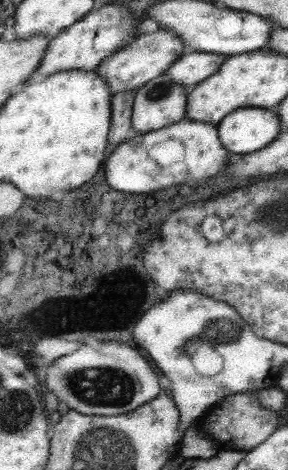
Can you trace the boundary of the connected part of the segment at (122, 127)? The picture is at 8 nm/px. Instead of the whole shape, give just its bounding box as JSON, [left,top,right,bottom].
[106,91,133,155]

